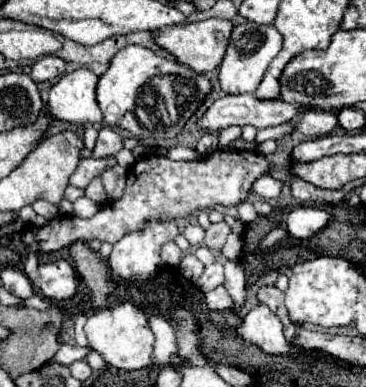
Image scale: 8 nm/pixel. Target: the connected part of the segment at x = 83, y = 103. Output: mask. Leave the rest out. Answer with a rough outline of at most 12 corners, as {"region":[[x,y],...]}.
{"region":[[66,73],[48,95],[50,115],[100,123],[98,75]]}

